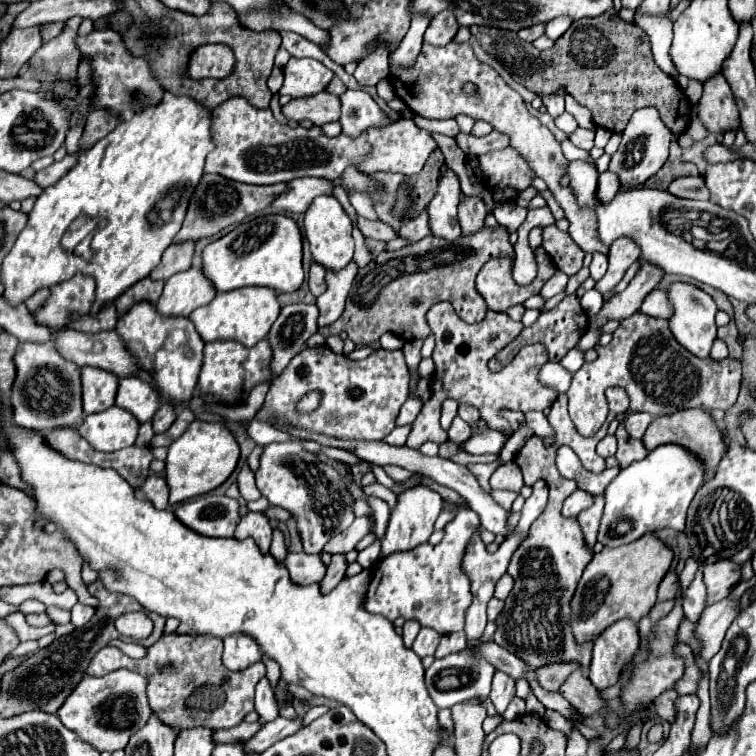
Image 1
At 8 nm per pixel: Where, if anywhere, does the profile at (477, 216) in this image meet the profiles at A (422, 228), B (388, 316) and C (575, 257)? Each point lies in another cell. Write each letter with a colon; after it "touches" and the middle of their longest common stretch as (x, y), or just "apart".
A: apart
B: touches (473, 232)
C: apart

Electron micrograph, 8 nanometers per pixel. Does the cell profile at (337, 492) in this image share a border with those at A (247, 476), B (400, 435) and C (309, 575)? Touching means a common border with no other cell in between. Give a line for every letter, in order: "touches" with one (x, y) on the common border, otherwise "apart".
A: touches (256, 484)
B: apart
C: touches (310, 553)

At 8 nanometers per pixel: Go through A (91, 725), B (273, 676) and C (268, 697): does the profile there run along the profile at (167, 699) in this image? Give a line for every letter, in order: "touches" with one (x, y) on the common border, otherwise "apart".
A: touches (132, 671)
B: touches (264, 667)
C: touches (254, 691)

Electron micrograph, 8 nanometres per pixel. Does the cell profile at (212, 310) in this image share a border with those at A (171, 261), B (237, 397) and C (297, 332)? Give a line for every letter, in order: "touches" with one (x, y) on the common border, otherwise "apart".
A: apart
B: touches (237, 342)
C: touches (273, 321)

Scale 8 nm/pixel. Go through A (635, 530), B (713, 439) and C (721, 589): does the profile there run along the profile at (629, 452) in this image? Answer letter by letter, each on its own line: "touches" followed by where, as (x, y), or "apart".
A: touches (634, 460)
B: touches (644, 446)
C: apart

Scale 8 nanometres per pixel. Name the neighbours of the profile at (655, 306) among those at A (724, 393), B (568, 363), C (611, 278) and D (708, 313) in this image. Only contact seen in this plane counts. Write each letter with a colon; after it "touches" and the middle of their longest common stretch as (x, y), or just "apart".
A: touches (653, 316)
B: apart
C: apart
D: touches (668, 305)

